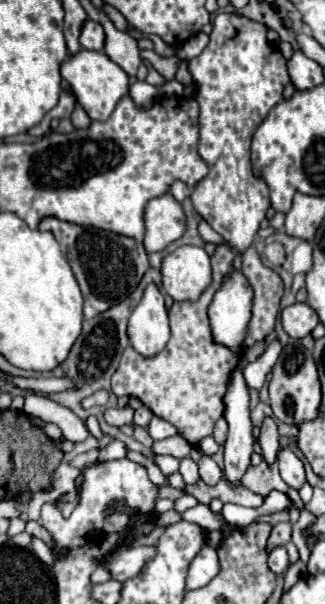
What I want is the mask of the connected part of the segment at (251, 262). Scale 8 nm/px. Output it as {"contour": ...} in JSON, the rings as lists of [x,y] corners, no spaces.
{"contour":[[[252,247],[242,255],[242,271],[254,287],[254,307],[246,339],[246,345],[250,347],[256,341],[264,341],[274,331],[284,285],[276,271],[262,265],[256,249]]]}

